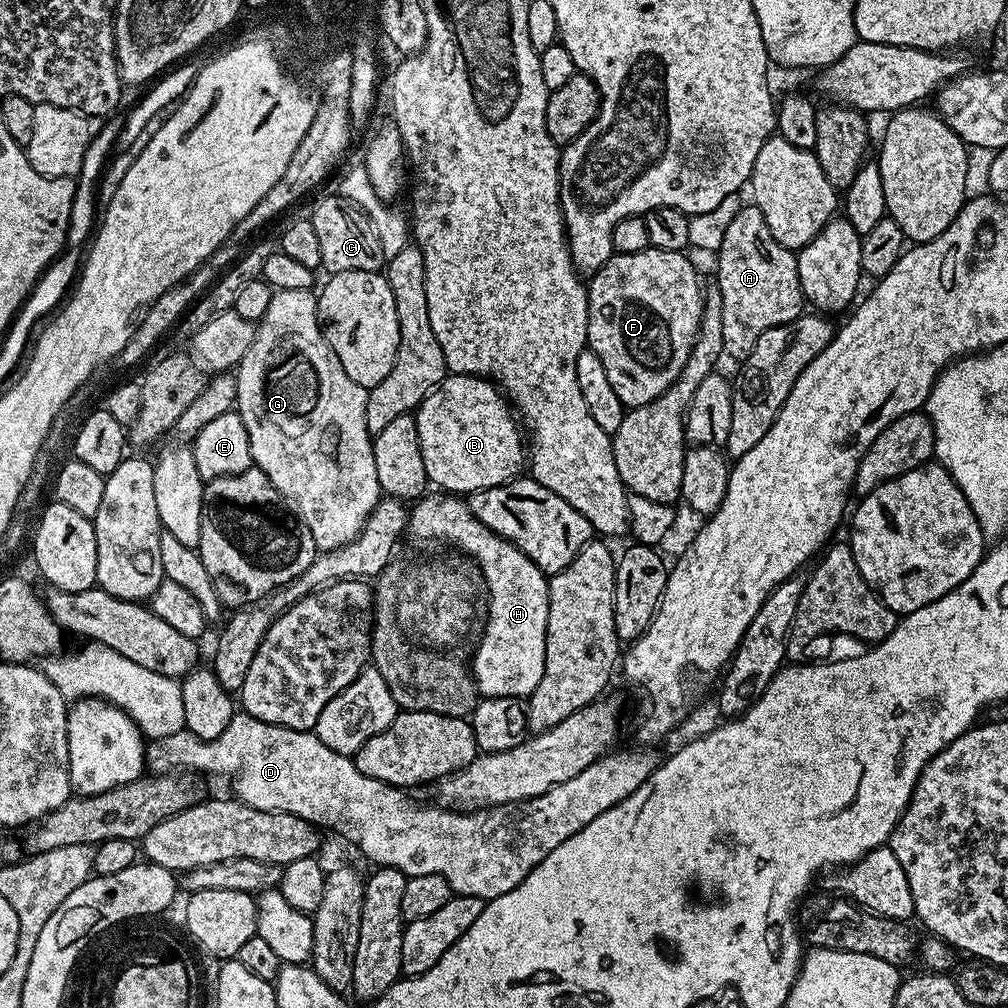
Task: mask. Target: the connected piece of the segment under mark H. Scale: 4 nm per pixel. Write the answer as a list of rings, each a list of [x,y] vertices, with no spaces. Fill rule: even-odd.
[[[456,494],[425,495],[411,505],[407,535],[424,544],[453,544],[457,553],[475,561],[488,584],[488,619],[470,661],[470,671],[481,697],[527,698],[542,682],[548,637],[549,577],[508,540],[490,530]]]

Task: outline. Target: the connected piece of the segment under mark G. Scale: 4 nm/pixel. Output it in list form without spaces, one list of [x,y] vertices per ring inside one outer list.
[[[312,290],[273,291],[270,310],[266,310],[266,314],[256,324],[254,342],[250,342],[250,350],[246,350],[246,354],[241,358],[234,372],[238,386],[235,411],[240,413],[242,422],[246,422],[246,434],[250,434],[250,454],[253,465],[264,471],[266,478],[270,478],[273,486],[291,505],[300,521],[310,530],[317,549],[320,552],[335,552],[337,548],[346,546],[354,540],[362,531],[365,522],[371,518],[372,511],[382,498],[382,493],[378,482],[378,466],[374,466],[373,437],[369,436],[366,426],[367,391],[362,386],[358,386],[358,382],[351,380],[346,370],[342,370],[342,362],[338,362],[338,354],[334,354],[331,346],[326,342],[324,332],[320,328],[320,315],[316,313],[317,299],[317,293]]]

